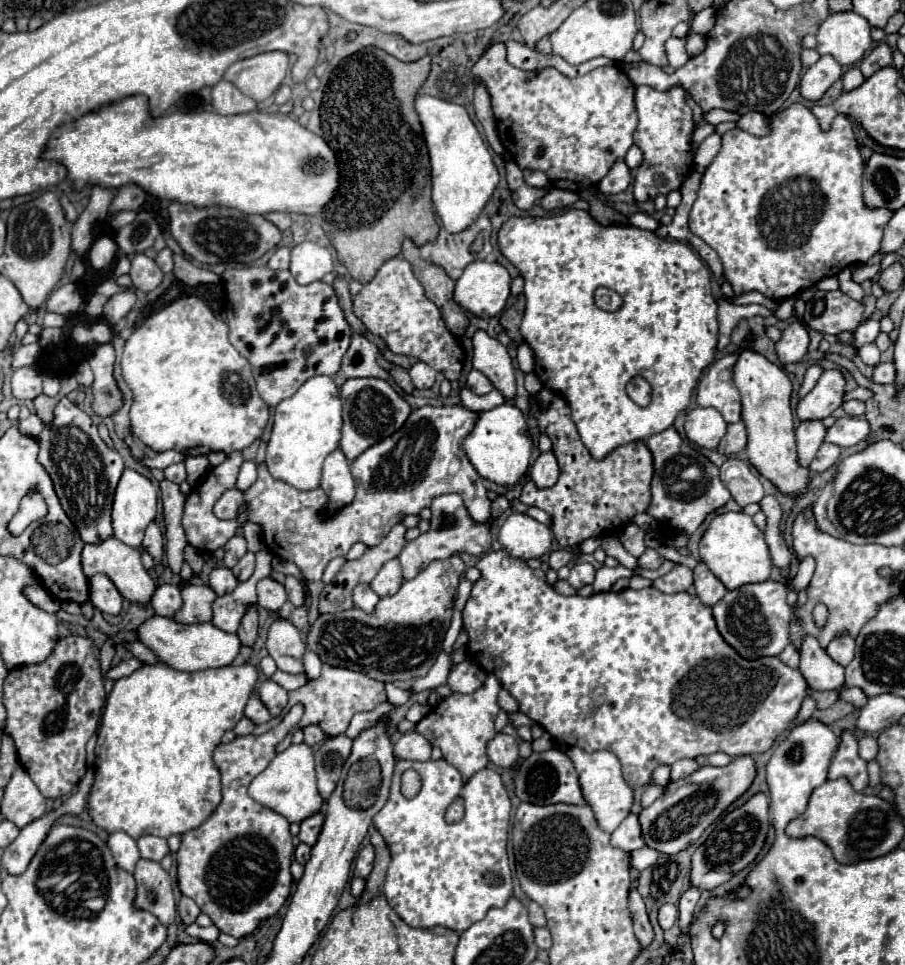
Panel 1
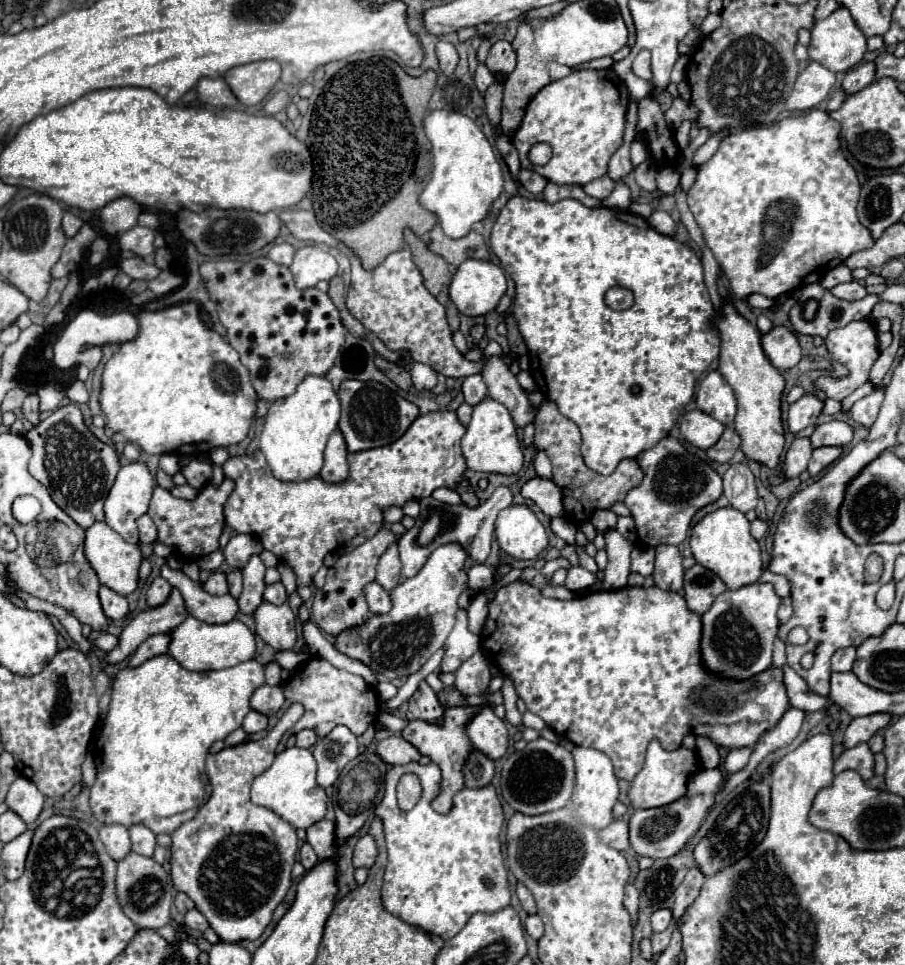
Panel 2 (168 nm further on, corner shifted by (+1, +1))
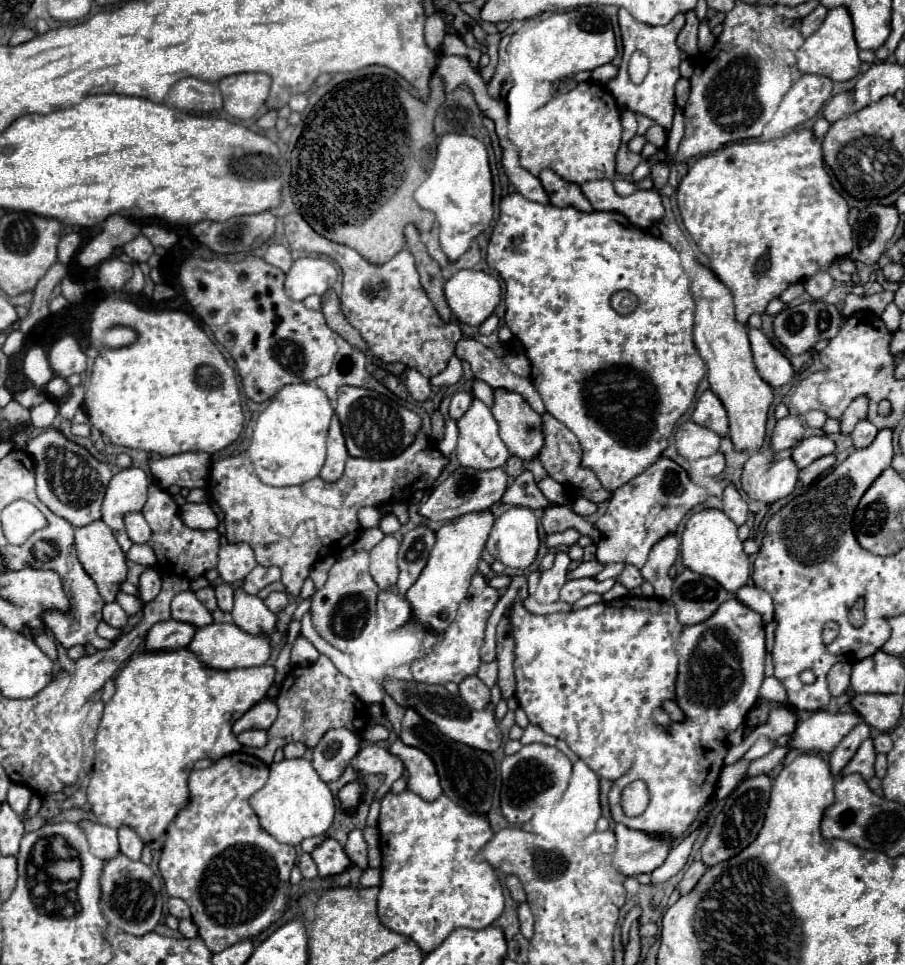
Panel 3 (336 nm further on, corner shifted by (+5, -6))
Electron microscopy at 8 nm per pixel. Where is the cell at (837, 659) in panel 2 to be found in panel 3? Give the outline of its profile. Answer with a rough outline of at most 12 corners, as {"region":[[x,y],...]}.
{"region":[[838,662],[826,680],[832,696],[850,690],[852,666]]}

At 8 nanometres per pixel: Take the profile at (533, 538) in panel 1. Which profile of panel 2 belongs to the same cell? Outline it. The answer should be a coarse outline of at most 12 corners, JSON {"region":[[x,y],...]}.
{"region":[[526,505],[496,519],[500,549],[538,559],[548,533]]}

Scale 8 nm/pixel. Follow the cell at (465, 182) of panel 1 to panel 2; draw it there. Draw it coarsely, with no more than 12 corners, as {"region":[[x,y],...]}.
{"region":[[458,111],[424,117],[432,177],[420,205],[464,237],[502,193],[480,127]]}

